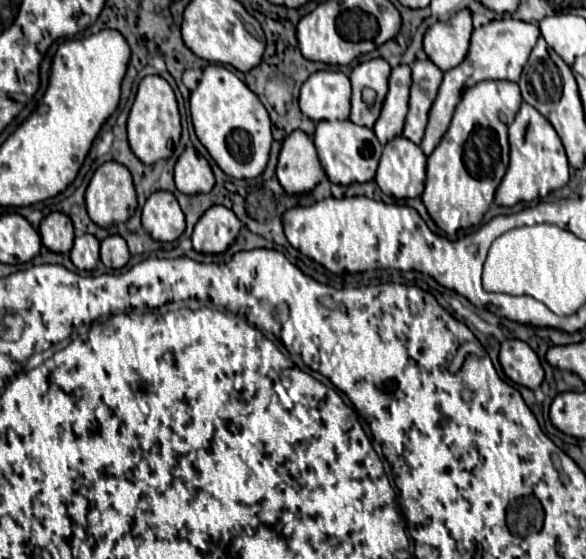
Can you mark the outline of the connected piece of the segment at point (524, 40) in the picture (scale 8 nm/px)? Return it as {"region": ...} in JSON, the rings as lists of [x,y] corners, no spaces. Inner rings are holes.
{"region":[[[515,18],[491,20],[485,26],[479,26],[479,28],[473,30],[467,62],[463,62],[463,64],[445,72],[439,94],[433,102],[433,108],[429,110],[429,124],[427,124],[427,130],[425,130],[425,138],[421,142],[421,150],[427,156],[433,152],[433,148],[439,144],[441,136],[449,128],[453,110],[455,110],[457,102],[461,100],[463,90],[469,84],[475,84],[475,82],[481,82],[481,80],[513,80],[513,82],[517,82],[521,72],[523,72],[523,66],[527,64],[527,58],[529,58],[535,42],[537,42],[537,38],[539,38],[539,26],[537,24],[515,20]]]}

